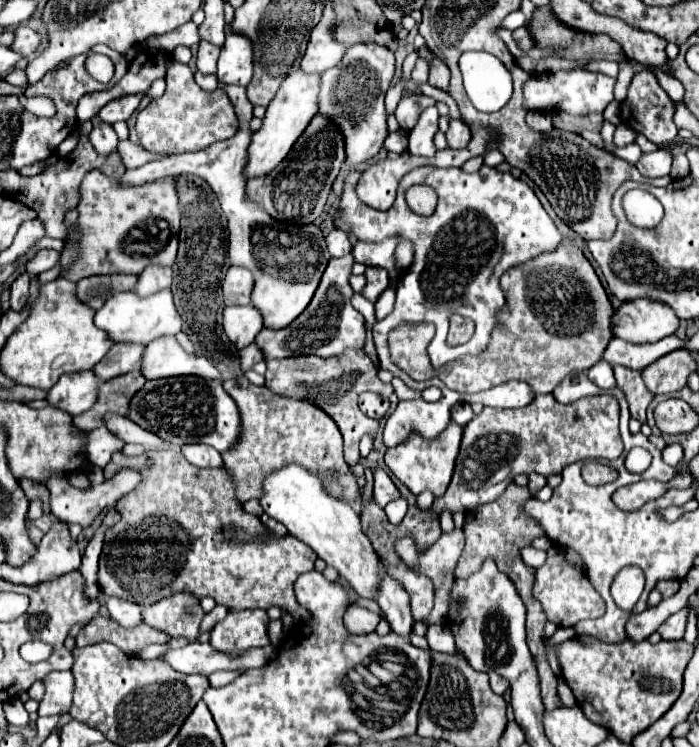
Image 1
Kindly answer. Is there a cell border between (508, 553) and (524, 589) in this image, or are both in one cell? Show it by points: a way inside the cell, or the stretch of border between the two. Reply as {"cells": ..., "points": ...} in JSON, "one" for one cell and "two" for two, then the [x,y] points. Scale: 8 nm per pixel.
{"cells":"one","points":[[524,579]]}

